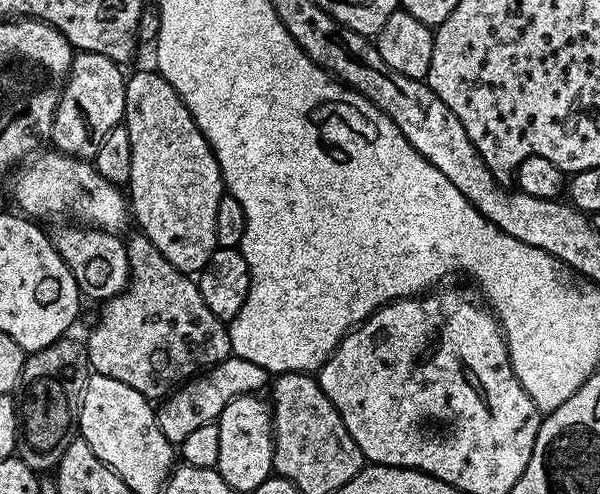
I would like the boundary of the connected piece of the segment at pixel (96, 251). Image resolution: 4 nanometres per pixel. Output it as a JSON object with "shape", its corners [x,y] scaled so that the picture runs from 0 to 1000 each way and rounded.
{"shape":[[[107,451],[95,472],[85,474],[87,498],[97,508],[103,532],[117,540],[117,557],[130,573],[135,595],[162,613],[182,609],[213,583],[213,502],[192,472],[173,464],[140,462],[127,451]]]}

